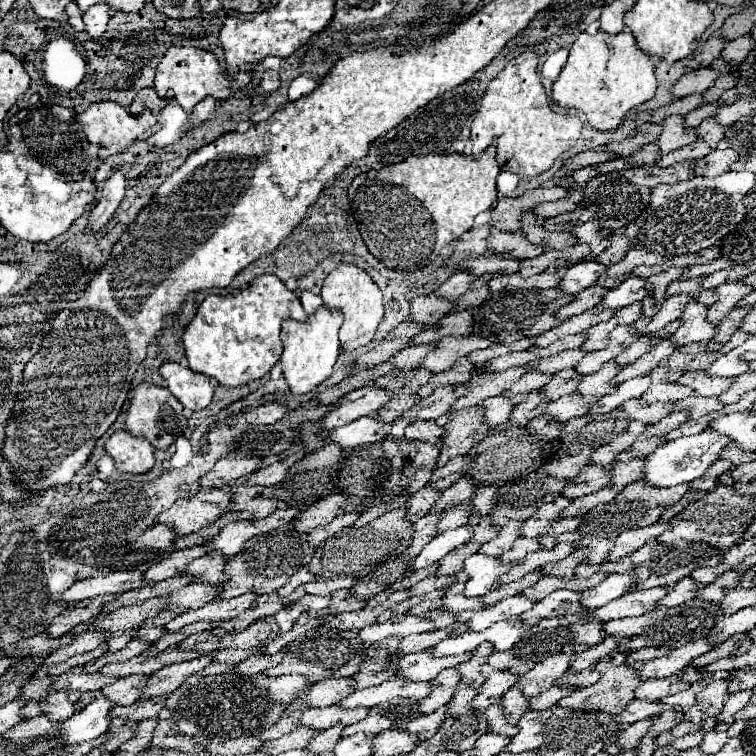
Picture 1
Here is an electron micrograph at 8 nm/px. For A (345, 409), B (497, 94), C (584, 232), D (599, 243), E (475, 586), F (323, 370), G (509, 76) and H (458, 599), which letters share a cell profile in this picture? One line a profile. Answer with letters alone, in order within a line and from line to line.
A
B G
C D
E
F
H

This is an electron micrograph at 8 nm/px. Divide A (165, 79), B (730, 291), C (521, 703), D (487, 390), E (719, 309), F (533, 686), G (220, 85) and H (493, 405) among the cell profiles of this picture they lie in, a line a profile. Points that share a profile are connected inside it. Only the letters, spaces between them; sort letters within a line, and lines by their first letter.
A G
B E
C
D
F
H

